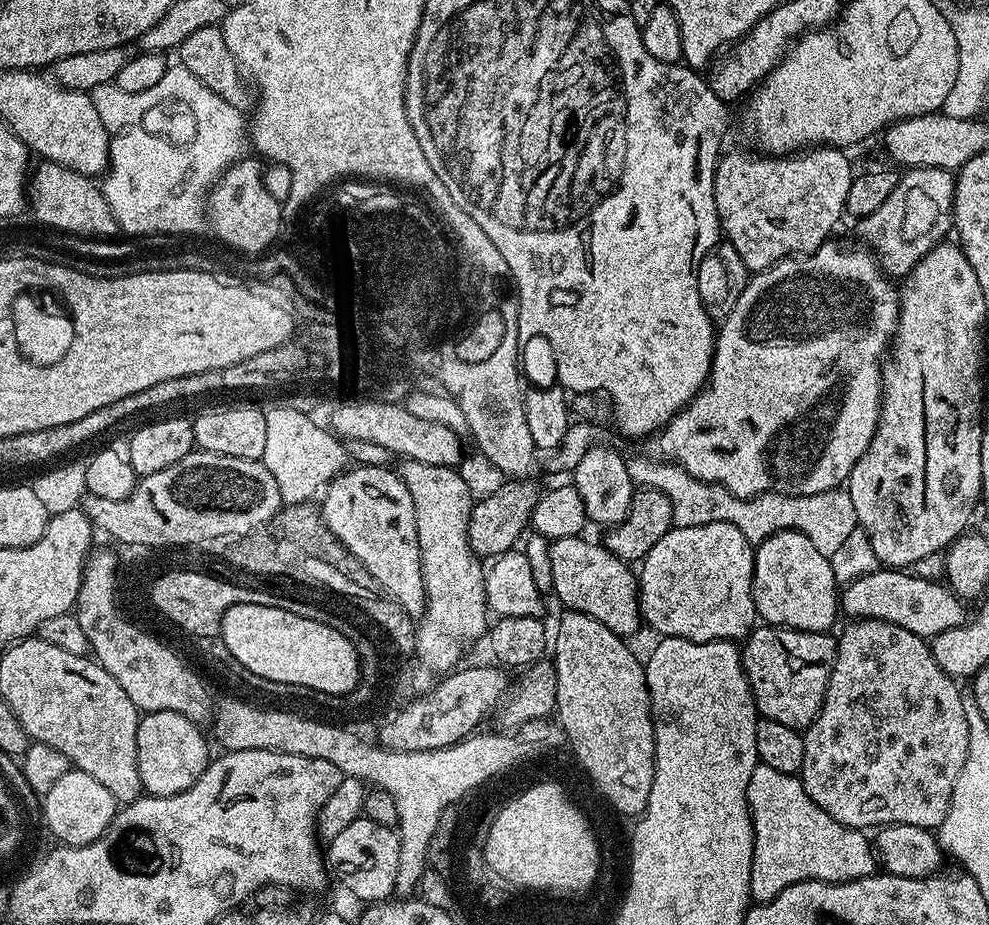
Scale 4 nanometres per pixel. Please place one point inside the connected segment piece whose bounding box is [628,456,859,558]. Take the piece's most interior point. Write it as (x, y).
(829, 518)

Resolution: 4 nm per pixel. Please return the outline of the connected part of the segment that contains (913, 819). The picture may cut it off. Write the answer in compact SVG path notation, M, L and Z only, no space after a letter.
M853 619L844 633L839 633L836 642L836 662L826 688L826 698L822 710L814 718L809 728L803 729L804 757L799 770L800 781L804 784L804 793L810 797L830 818L842 822L848 828L861 830L879 829L885 824L905 824L906 826L922 826L929 830L939 829L942 818L946 818L946 810L950 810L950 798L954 794L954 782L958 782L958 774L962 766L966 766L966 750L970 746L970 734L966 722L964 696L953 677L947 676L934 662L934 654L929 641L918 634L910 634L910 630L902 630L902 626L894 626L881 620Z

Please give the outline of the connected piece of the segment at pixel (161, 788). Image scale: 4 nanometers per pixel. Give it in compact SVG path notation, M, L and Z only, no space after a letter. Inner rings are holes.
M150 712L140 717L136 757L143 791L149 796L173 796L192 785L210 763L201 725L177 712Z

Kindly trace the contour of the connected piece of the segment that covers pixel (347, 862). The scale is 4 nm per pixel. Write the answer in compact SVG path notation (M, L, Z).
M358 819L350 822L338 838L334 838L326 848L326 864L340 884L352 896L364 902L384 902L396 891L398 878L398 850L400 838L396 828L378 826L378 822Z

